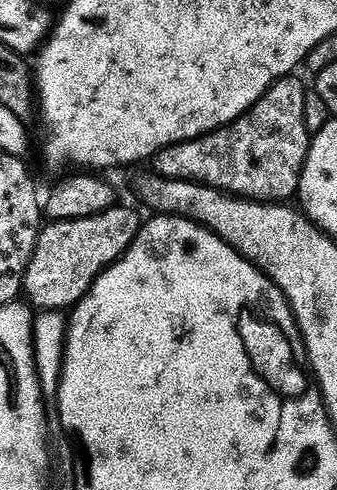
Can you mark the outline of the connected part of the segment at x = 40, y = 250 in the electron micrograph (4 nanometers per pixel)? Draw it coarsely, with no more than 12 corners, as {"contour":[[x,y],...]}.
{"contour":[[116,205],[40,230],[23,286],[74,308],[128,251],[141,218]]}

